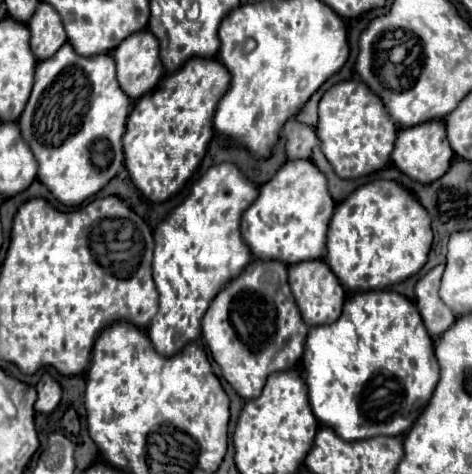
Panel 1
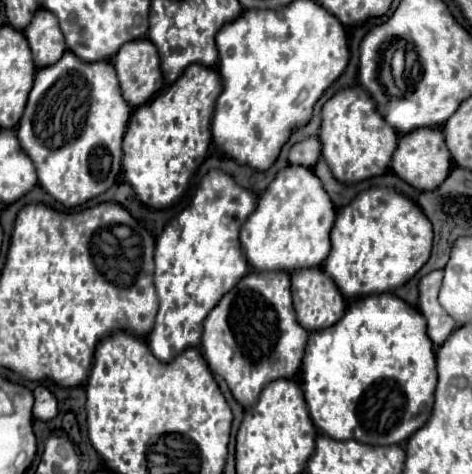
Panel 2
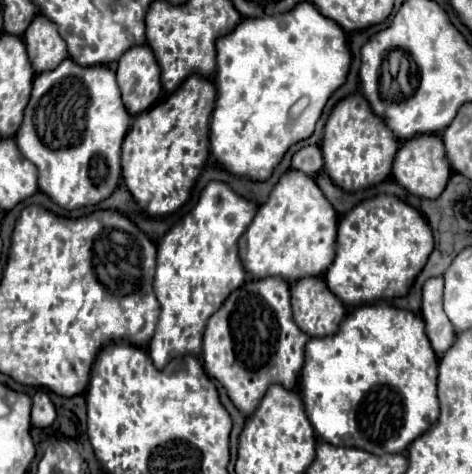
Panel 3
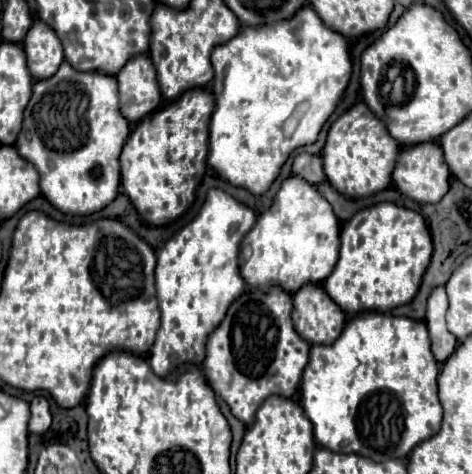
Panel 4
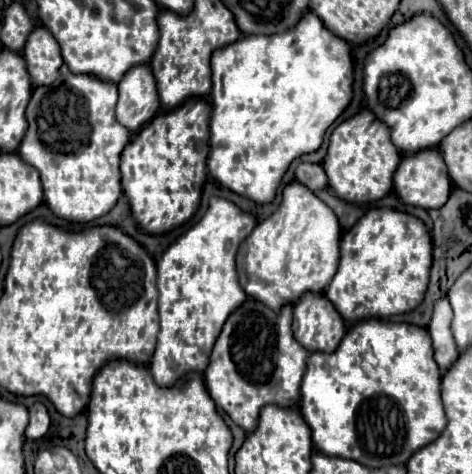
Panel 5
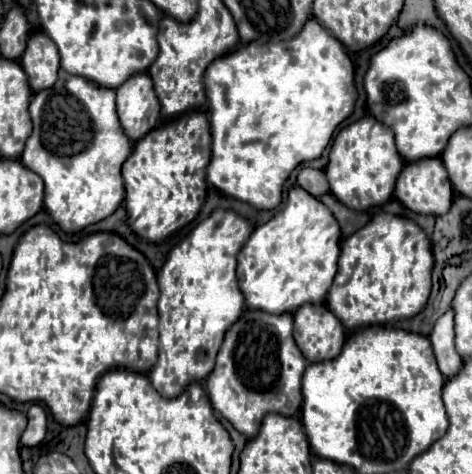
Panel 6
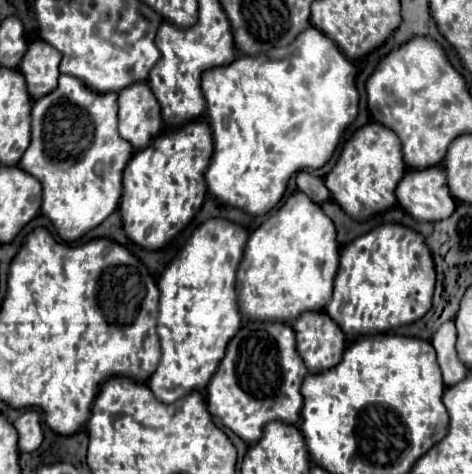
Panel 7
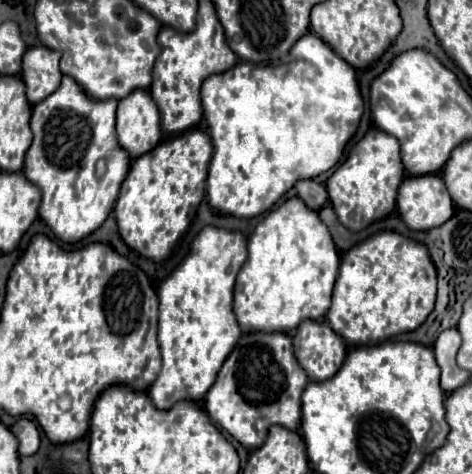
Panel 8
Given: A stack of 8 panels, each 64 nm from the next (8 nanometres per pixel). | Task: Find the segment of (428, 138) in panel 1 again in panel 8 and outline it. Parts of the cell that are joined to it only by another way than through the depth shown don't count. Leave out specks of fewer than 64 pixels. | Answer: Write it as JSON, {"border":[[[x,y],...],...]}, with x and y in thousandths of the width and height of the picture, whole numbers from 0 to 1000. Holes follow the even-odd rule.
{"border":[[[936,371],[856,376],[843,397],[843,447],[873,485],[911,485],[958,460],[962,430]]]}

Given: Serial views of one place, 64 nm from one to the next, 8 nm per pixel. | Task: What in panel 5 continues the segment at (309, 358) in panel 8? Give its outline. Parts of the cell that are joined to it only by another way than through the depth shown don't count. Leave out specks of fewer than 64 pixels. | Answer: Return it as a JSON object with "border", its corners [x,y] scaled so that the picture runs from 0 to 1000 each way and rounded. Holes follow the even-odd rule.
{"border":[[[653,616],[653,624],[636,624],[623,641],[619,696],[648,738],[708,743],[733,700],[733,684],[686,620]]]}

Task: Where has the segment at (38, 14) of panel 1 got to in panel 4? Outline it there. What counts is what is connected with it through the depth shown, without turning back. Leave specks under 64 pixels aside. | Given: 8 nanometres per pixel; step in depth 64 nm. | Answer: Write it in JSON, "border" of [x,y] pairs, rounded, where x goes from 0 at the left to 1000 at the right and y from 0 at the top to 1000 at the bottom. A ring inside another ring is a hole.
{"border":[[[89,42],[68,51],[47,97],[59,122],[59,143],[76,169],[106,165],[136,131],[136,101],[127,101],[127,80]]]}

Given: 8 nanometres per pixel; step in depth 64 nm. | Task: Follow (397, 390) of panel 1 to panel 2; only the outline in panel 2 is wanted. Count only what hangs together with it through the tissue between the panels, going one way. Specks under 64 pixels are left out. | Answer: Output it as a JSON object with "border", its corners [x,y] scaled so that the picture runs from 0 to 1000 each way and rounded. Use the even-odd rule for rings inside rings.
{"border":[[[809,616],[809,620],[788,620],[788,624],[771,624],[771,629],[750,629],[737,637],[737,650],[729,658],[729,667],[703,688],[703,692],[686,692],[678,700],[661,700],[648,726],[648,747],[640,759],[640,819],[644,819],[644,840],[657,865],[657,882],[669,895],[674,907],[682,907],[682,916],[708,924],[708,928],[758,928],[771,937],[792,937],[792,941],[822,941],[822,937],[847,937],[860,932],[911,878],[915,869],[915,852],[919,852],[919,823],[924,823],[924,747],[919,747],[919,726],[903,705],[903,675],[898,667],[869,646],[864,637],[856,637],[852,629],[826,620],[826,616]]]}

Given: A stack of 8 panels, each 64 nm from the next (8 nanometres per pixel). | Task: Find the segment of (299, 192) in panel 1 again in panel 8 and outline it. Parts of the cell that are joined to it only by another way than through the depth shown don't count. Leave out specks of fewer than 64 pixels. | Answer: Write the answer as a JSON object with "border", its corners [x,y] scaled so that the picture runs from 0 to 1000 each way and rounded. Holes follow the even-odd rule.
{"border":[[[631,414],[576,443],[525,506],[525,544],[504,574],[496,658],[517,700],[623,700],[648,675],[678,675],[699,650],[720,536],[695,477]]]}

